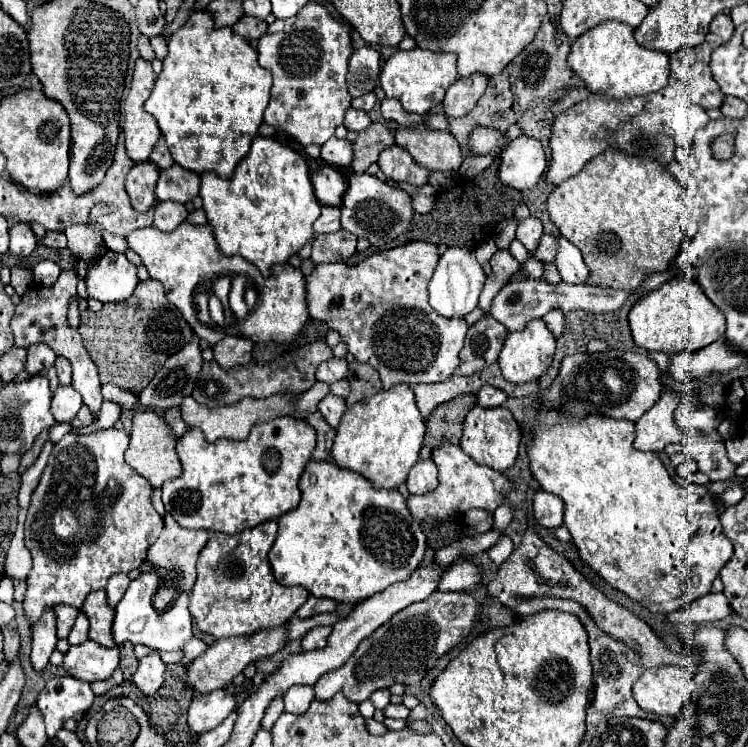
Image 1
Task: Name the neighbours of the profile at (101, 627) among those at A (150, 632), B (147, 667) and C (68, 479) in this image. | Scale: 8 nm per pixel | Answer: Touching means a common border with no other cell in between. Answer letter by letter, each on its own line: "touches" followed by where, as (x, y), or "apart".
A: touches (110, 626)
B: apart
C: touches (88, 594)

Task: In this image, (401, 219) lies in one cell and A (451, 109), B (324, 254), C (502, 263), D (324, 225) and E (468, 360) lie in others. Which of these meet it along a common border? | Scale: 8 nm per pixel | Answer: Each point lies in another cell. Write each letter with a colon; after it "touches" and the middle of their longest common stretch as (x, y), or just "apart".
A: apart
B: touches (350, 232)
C: apart
D: touches (339, 218)
E: apart

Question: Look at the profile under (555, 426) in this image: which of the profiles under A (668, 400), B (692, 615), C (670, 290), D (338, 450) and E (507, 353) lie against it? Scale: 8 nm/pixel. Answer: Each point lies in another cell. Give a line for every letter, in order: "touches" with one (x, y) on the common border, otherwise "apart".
A: touches (635, 447)
B: touches (692, 602)
C: apart
D: apart
E: apart

